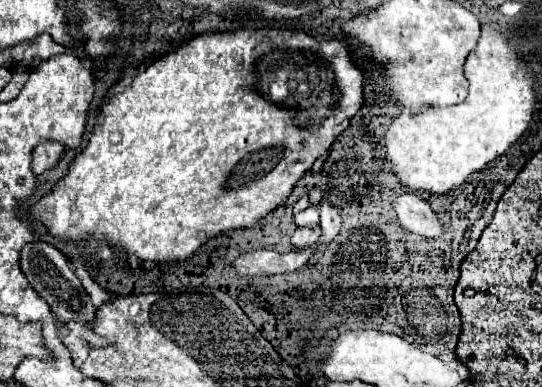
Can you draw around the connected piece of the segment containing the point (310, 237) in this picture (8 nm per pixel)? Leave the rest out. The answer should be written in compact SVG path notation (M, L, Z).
M298 228L292 234L292 246L298 248L298 250L314 246L316 240L318 240L318 236L320 236L320 228Z

